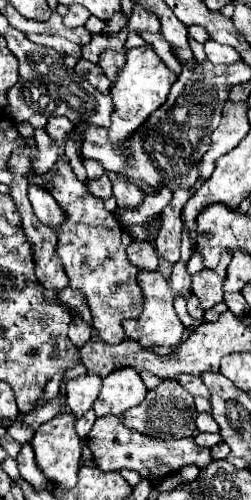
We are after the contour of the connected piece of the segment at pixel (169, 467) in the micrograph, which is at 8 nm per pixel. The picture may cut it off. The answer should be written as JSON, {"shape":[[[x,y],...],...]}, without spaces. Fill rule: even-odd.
{"shape":[[[117,416],[97,418],[88,439],[86,443],[96,458],[98,468],[103,471],[131,468],[131,470],[139,472],[145,480],[149,480],[151,484],[165,480],[167,476],[171,476],[173,472],[181,470],[187,464],[205,468],[205,464],[211,462],[209,448],[197,446],[193,436],[183,438],[183,440],[157,440],[151,436],[141,436],[139,432],[129,432],[129,428],[125,428],[121,424],[121,418],[117,418]],[[111,436],[119,436],[119,438],[111,438]]]}

